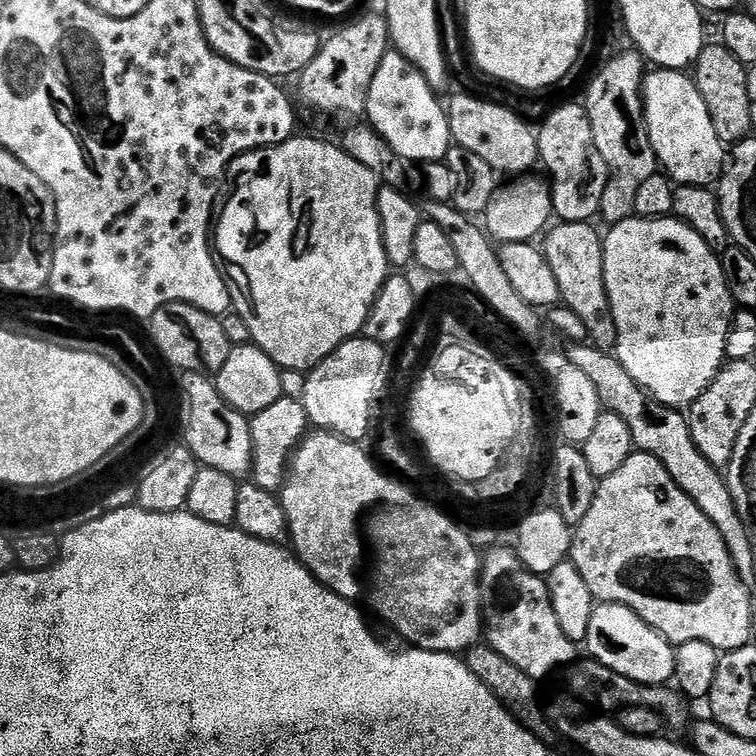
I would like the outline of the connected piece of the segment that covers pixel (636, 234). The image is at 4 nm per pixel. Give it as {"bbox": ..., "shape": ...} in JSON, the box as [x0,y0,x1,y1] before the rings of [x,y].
{"bbox":[603,218,734,409],"shape":[[[629,218],[607,231],[608,236],[606,232],[603,237],[604,277],[616,327],[614,355],[655,403],[683,409],[714,382],[726,363],[726,334],[732,325],[734,305],[730,290],[726,290],[720,257],[690,226],[675,218]]]}

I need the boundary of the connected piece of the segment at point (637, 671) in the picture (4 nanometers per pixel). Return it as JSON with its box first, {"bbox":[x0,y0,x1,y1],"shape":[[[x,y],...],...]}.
{"bbox":[586,603,676,686],"shape":[[[597,603],[592,610],[590,630],[586,641],[587,655],[593,660],[626,674],[626,678],[640,684],[664,686],[676,675],[676,653],[673,645],[659,636],[645,620],[638,618],[634,610],[621,604]]]}

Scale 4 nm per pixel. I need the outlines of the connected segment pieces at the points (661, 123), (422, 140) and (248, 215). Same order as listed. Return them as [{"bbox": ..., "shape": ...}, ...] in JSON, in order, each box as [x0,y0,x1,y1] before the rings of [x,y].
[{"bbox":[642,70,726,185],"shape":[[[680,70],[649,71],[644,78],[642,101],[644,126],[648,130],[648,141],[656,155],[657,165],[677,185],[711,185],[726,167],[726,146],[718,134],[714,134],[710,110],[706,110],[706,102],[702,102],[695,79]]]},{"bbox":[367,50,453,162],"shape":[[[389,50],[382,58],[382,63],[374,74],[374,82],[370,82],[368,91],[367,123],[373,132],[380,135],[394,150],[394,154],[401,161],[420,160],[419,162],[440,162],[447,157],[449,148],[453,147],[452,131],[445,105],[440,104],[437,89],[426,82],[424,75],[412,65],[402,53]]]},{"bbox":[214,135,390,373],"shape":[[[293,135],[292,139],[262,148],[252,152],[243,152],[228,165],[226,173],[229,181],[236,180],[232,188],[232,197],[223,201],[218,215],[214,220],[214,252],[224,279],[228,282],[228,289],[232,295],[232,308],[250,326],[252,343],[261,348],[264,353],[281,369],[290,372],[307,373],[318,362],[322,362],[342,342],[357,339],[363,333],[364,323],[370,314],[372,304],[378,298],[382,286],[390,275],[390,265],[386,258],[386,250],[382,246],[382,230],[378,222],[376,209],[376,194],[378,191],[377,173],[371,172],[362,162],[350,158],[343,147],[327,144],[324,140],[315,140],[312,136]]]}]

